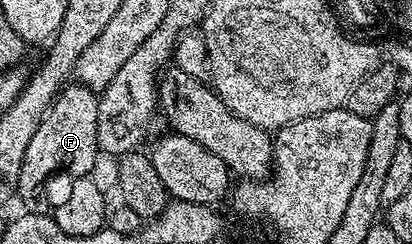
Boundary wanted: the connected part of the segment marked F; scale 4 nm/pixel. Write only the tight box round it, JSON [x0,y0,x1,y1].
[16,82,99,213]

